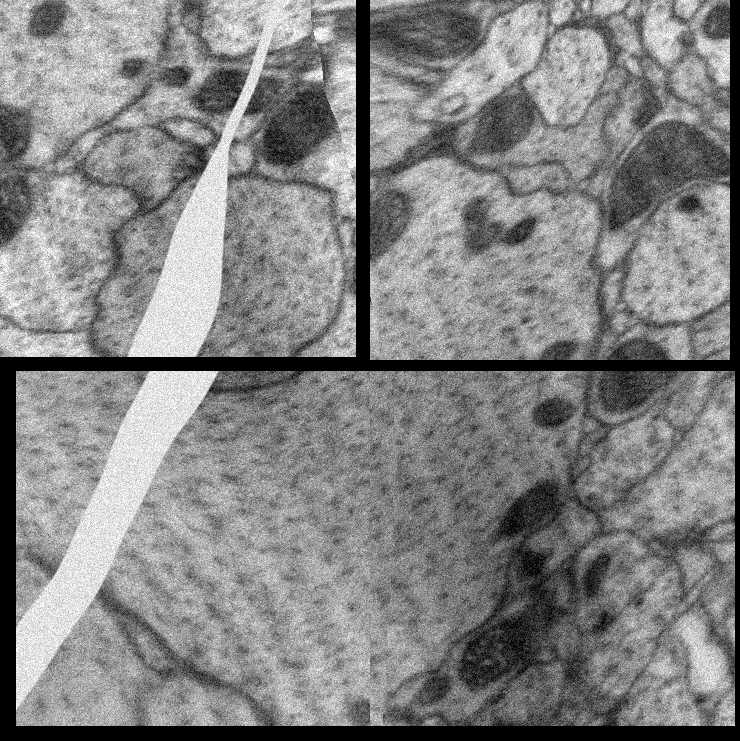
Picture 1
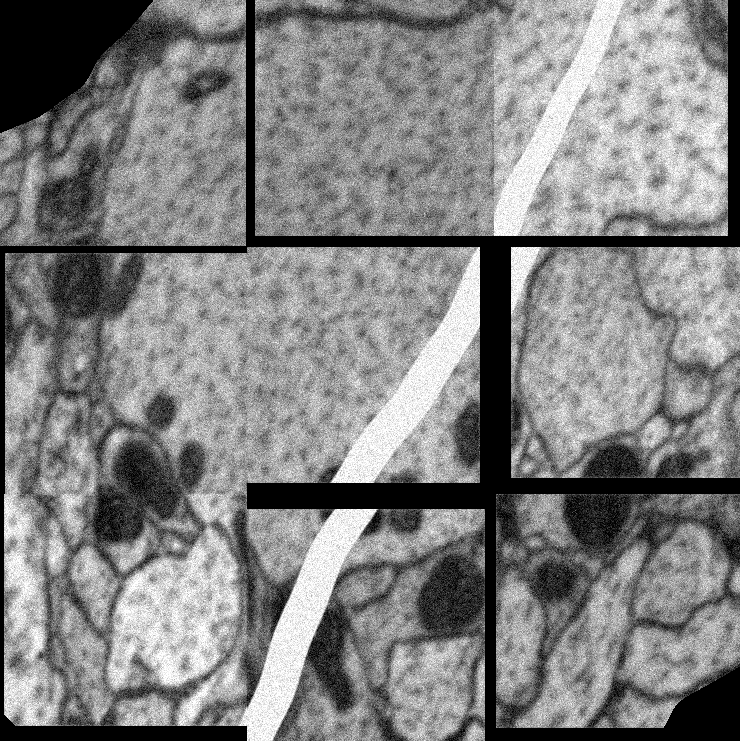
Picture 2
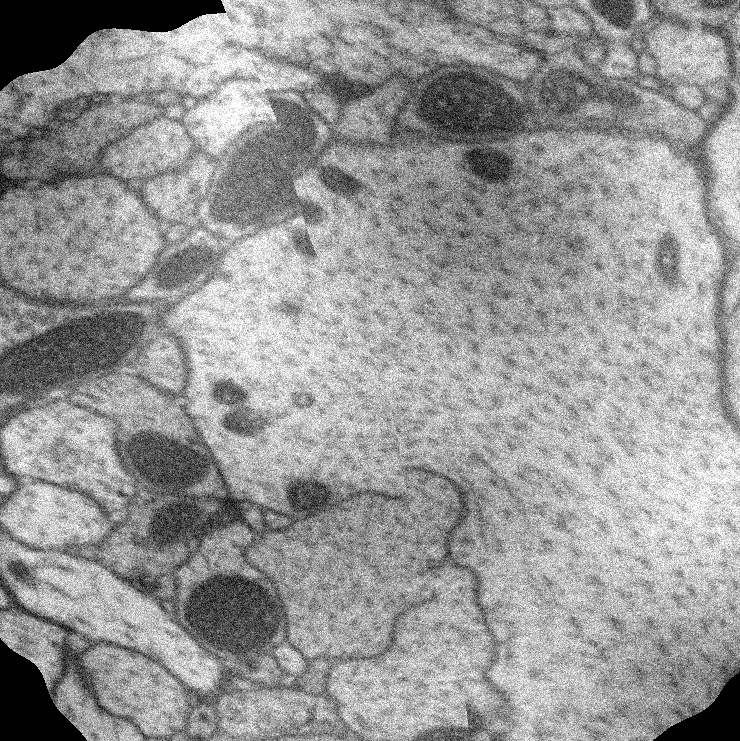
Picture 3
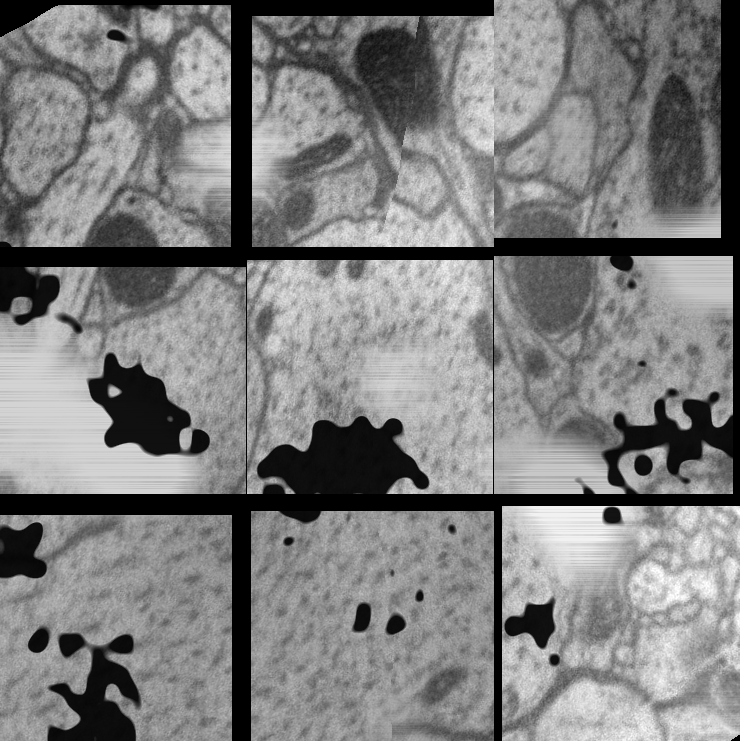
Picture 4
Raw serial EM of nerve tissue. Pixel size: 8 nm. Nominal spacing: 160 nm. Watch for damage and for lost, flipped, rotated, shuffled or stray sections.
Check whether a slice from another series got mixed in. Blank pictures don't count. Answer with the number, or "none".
none

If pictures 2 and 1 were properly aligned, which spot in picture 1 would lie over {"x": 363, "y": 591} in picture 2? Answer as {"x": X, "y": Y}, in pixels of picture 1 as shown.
{"x": 547, "y": 188}

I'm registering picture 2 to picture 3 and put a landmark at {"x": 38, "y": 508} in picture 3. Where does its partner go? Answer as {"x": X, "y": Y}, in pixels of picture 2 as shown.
{"x": 510, "y": 685}

